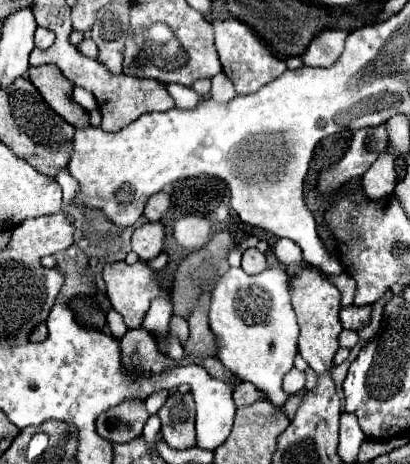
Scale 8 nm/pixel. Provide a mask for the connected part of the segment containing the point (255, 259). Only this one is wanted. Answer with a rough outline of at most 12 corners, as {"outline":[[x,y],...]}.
{"outline":[[255,250],[243,254],[243,270],[259,274],[267,268],[265,254]]}

